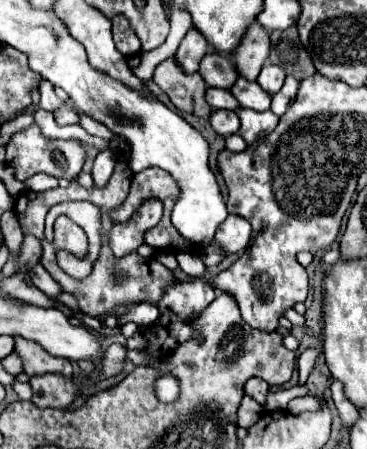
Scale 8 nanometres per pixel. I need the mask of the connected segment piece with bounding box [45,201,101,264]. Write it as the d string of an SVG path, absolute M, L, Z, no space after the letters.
M82 201L64 202L53 206L45 218L45 238L48 241L54 238L53 224L55 224L55 218L61 216L61 214L71 218L87 234L91 264L93 264L93 260L99 254L99 242L101 242L101 238L99 238L99 228L101 228L99 208L89 204L89 202Z

